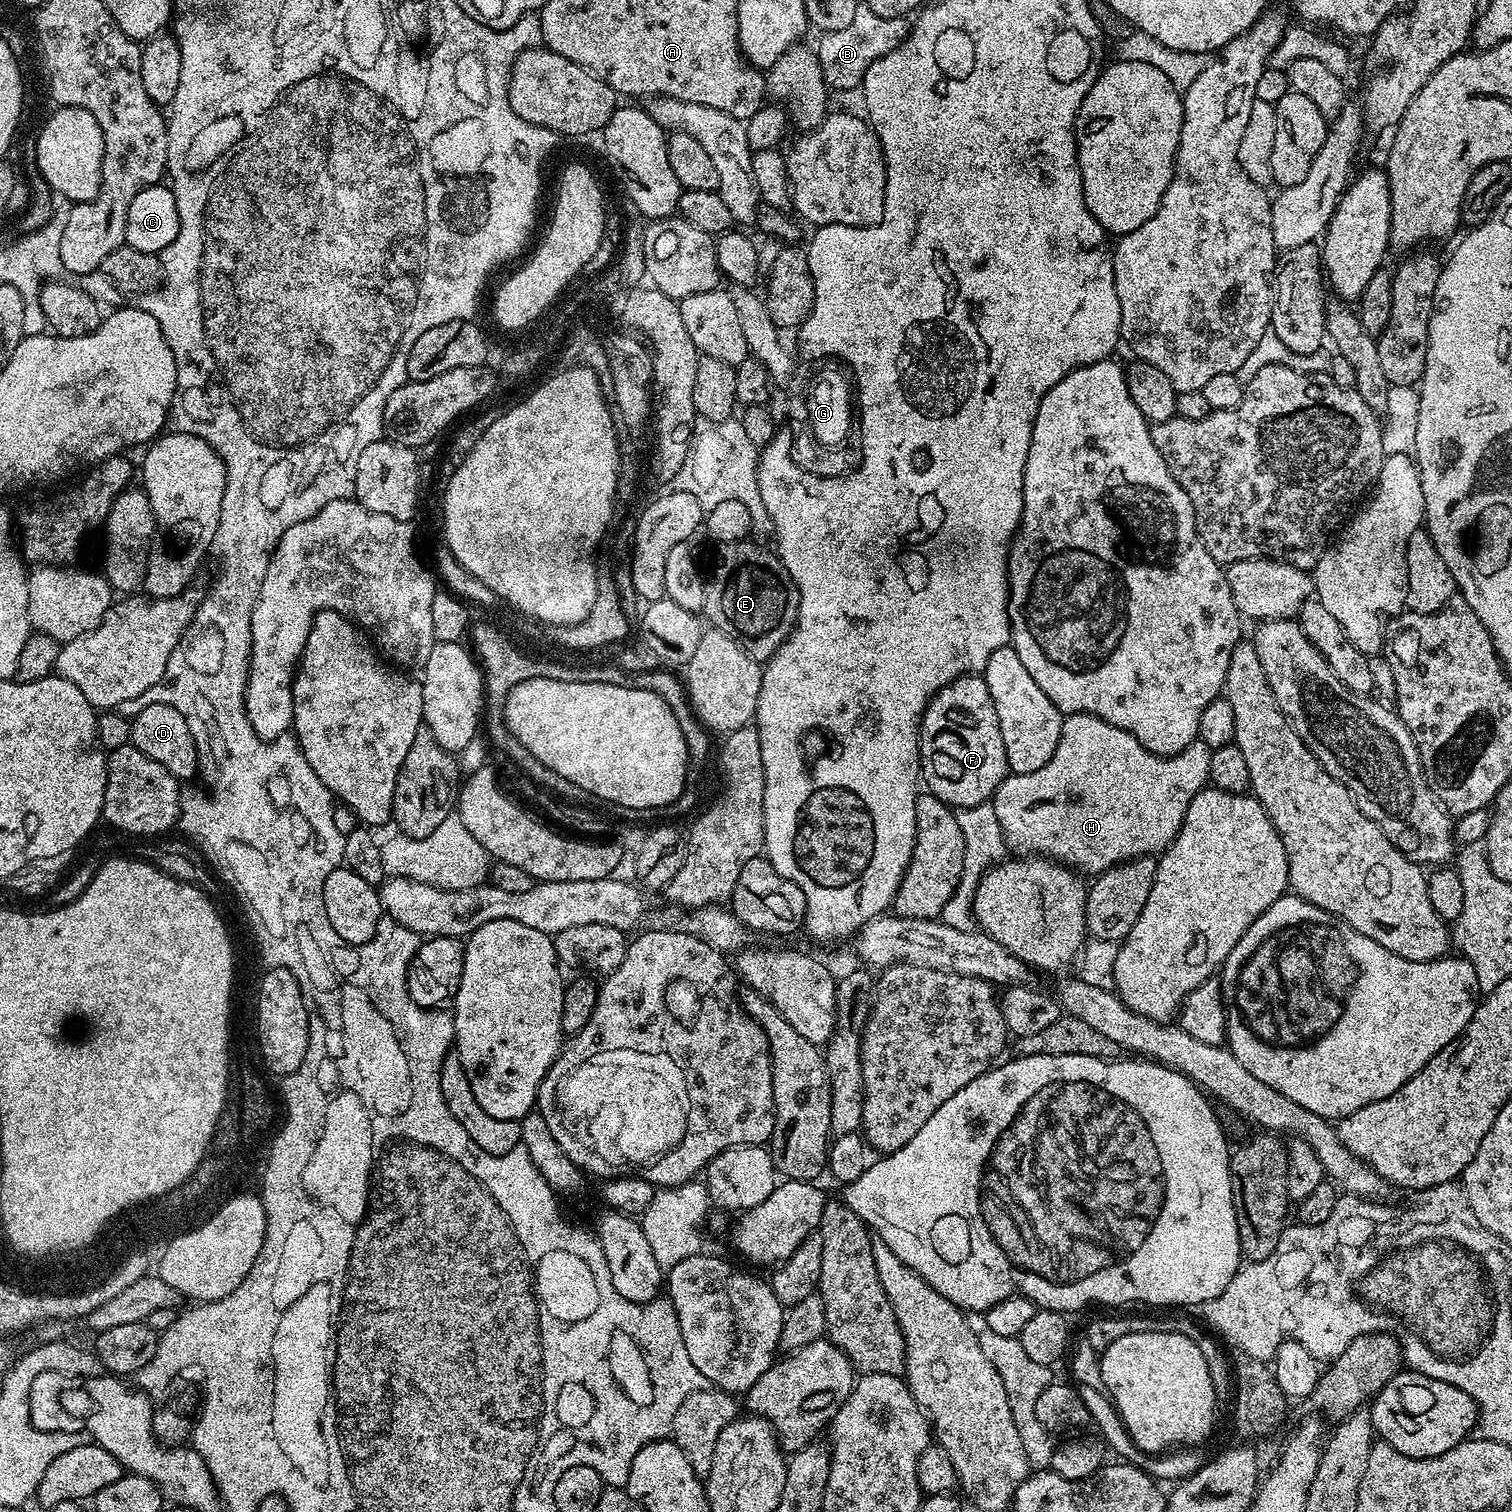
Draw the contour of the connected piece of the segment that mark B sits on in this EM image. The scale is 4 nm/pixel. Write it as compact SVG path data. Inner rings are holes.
M860 3L858 10L854 10L854 18L843 30L823 33L819 37L820 45L815 45L814 51L829 89L859 89L863 85L866 70L870 70L870 66L878 62L878 58L890 54L890 50L897 48L906 39L909 31L910 24L905 17L874 14L870 6Z

